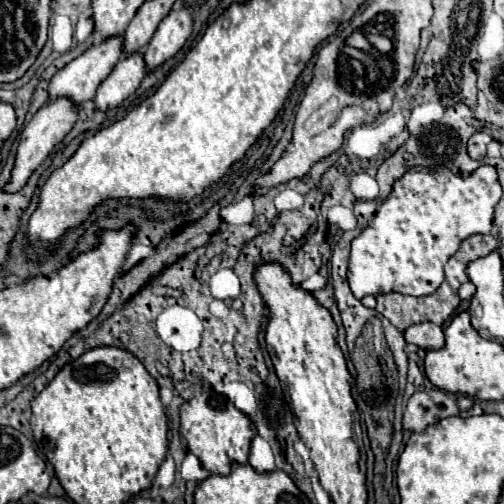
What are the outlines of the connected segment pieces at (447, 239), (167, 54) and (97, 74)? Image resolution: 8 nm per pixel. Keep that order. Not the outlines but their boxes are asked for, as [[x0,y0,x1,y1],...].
[[348,164,502,298],[144,6,192,72],[48,36,122,106]]

